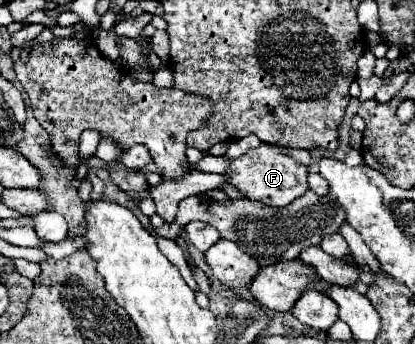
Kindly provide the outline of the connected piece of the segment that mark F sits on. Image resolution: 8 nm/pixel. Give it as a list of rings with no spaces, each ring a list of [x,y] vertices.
[[[261,144],[259,148],[245,152],[243,156],[235,158],[229,164],[229,168],[225,170],[225,178],[229,180],[229,184],[233,184],[245,198],[259,200],[259,202],[263,202],[267,206],[275,206],[275,208],[287,206],[289,202],[301,198],[309,190],[307,174],[309,172],[303,164],[289,158],[281,148],[277,148],[273,144]]]

